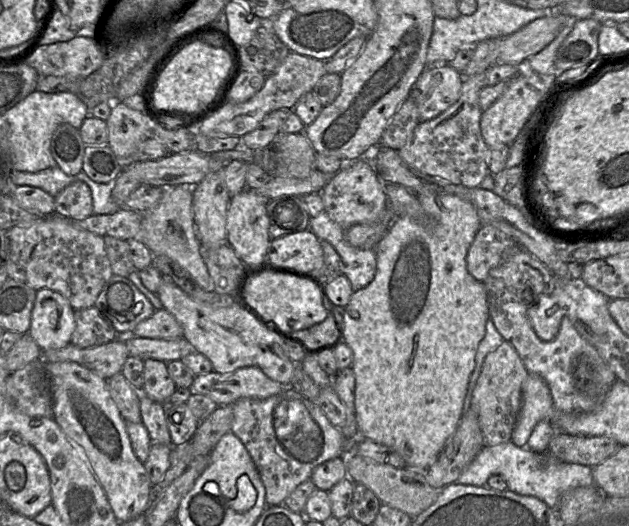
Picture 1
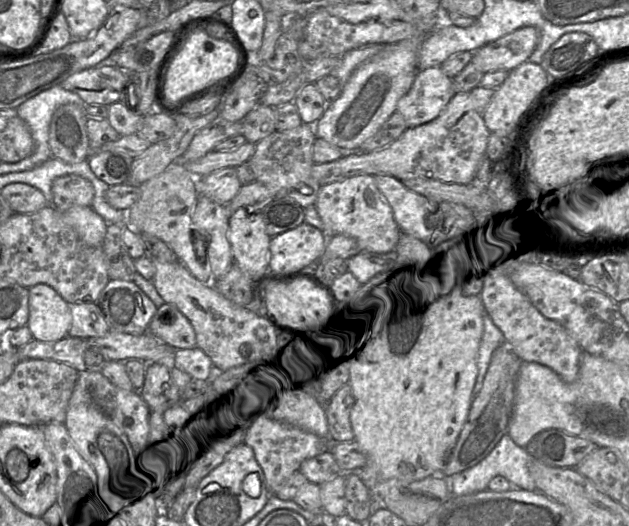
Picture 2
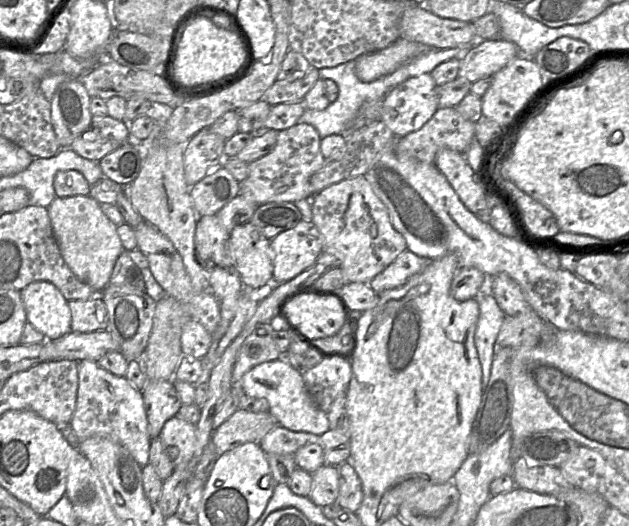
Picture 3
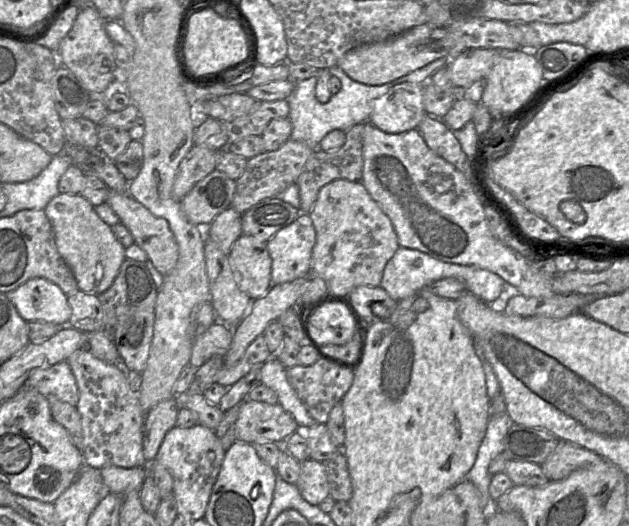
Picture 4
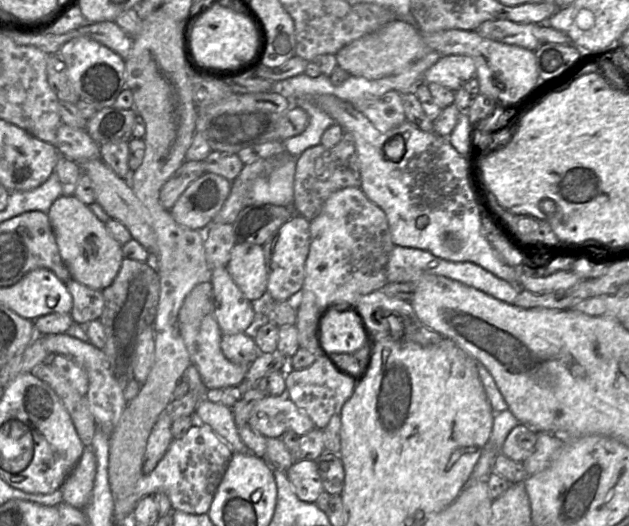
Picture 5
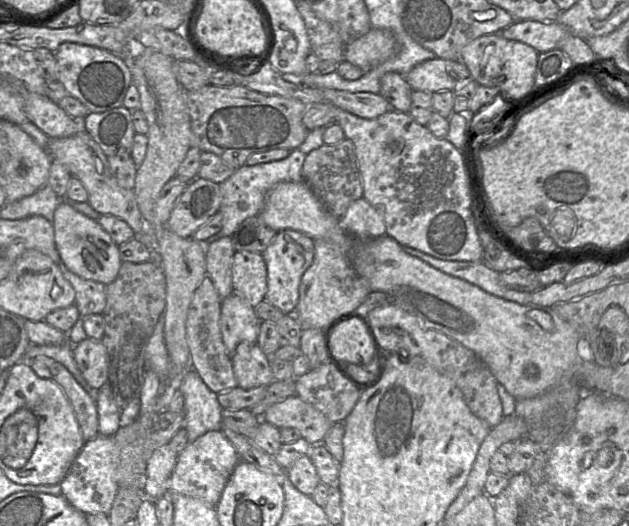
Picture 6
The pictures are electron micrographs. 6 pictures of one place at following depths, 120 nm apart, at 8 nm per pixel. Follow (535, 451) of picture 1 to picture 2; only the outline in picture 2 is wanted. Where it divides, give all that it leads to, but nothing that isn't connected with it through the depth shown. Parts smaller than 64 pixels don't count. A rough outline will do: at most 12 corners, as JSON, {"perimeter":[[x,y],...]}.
{"perimeter":[[505,433],[476,465],[448,478],[451,495],[488,489],[504,476],[512,487],[535,491],[526,448]]}

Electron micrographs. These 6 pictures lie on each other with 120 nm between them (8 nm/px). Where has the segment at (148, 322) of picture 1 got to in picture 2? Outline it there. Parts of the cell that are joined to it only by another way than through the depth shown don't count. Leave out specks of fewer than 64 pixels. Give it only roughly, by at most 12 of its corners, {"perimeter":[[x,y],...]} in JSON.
{"perimeter":[[170,304],[147,333],[175,350],[196,348],[191,323]]}

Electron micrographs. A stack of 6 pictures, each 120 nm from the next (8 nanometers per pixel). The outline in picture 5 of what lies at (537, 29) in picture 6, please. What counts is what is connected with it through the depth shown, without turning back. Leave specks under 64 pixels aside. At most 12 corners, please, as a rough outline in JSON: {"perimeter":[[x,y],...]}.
{"perimeter":[[489,20],[480,36],[536,51],[533,27],[509,20]]}

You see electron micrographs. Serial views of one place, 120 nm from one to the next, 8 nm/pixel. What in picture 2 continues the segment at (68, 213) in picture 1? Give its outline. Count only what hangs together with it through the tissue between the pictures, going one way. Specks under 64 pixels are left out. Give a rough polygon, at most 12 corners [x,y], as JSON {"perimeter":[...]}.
{"perimeter":[[68,174],[53,181],[50,205],[60,212],[91,206],[89,180]]}

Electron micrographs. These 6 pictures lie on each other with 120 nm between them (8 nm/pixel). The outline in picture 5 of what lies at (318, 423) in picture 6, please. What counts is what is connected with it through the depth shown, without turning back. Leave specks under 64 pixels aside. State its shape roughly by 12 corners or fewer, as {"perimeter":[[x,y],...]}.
{"perimeter":[[287,396],[260,400],[247,423],[266,438],[301,437],[313,421]]}

